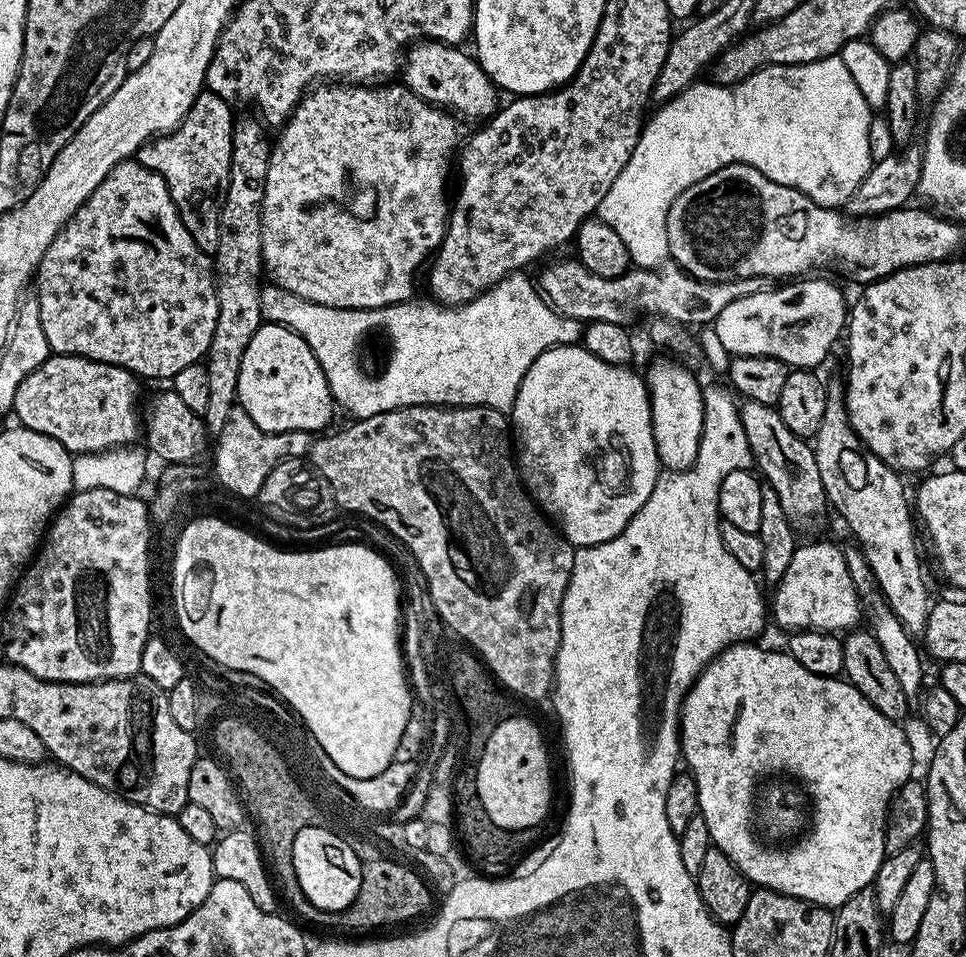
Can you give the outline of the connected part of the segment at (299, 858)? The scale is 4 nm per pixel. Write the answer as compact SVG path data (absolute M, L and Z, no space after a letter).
M303 828L298 830L298 838L294 838L296 848L296 872L300 872L300 884L304 884L304 892L320 904L320 908L348 908L348 900L354 900L362 882L362 860L356 857L356 852L348 844L341 833L321 828Z

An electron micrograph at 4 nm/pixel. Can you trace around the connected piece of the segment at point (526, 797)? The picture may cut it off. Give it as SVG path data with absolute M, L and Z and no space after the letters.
M513 714L507 720L501 720L483 741L484 753L480 756L480 765L474 775L474 787L478 799L498 826L509 830L521 828L535 829L536 824L544 820L548 807L552 804L552 768L548 765L548 748L544 745L544 736L528 720L519 714Z

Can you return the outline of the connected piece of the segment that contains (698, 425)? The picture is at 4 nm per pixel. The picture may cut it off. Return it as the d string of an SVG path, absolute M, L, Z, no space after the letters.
M672 358L664 359L668 360L654 361L646 371L652 433L661 465L669 472L681 472L696 461L704 430L704 393L691 367Z

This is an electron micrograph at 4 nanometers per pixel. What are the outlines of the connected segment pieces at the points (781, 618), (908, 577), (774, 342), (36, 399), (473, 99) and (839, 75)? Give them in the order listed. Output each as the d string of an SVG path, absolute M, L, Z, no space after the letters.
M820 540L817 544L801 543L796 549L790 566L782 580L775 585L776 597L771 597L770 612L787 630L815 630L818 632L843 633L857 627L860 620L862 596L851 581L844 557L845 549Z
M843 387L828 388L826 414L822 417L822 426L818 426L814 447L818 474L822 474L822 486L828 495L831 511L836 511L856 535L855 543L862 547L868 559L879 595L883 596L884 602L908 632L923 633L930 599L924 568L920 565L920 552L916 549L917 525L910 507L910 496L904 493L901 473L882 462L882 458L875 456L860 441L848 417Z
M796 278L779 286L768 288L764 292L755 292L746 298L738 298L718 314L714 331L716 340L729 352L729 357L765 356L787 364L792 370L816 370L819 364L832 352L836 339L841 339L846 328L850 311L849 305L844 305L844 296L836 284L828 280L808 280L812 278Z
M59 354L49 355L46 362L42 362L42 366L38 366L38 370L34 370L34 374L26 374L26 378L22 378L22 386L18 386L18 394L14 394L14 402L12 403L12 412L17 416L19 423L23 427L34 430L38 434L46 434L50 438L57 440L66 451L73 454L83 454L86 452L105 452L108 448L119 448L121 446L132 446L137 443L136 435L142 432L142 416L136 413L136 395L140 392L141 381L133 376L131 372L121 368L118 364L104 364L101 360L88 360L85 356L61 356Z
M427 38L411 45L402 60L402 83L427 104L435 104L437 108L443 108L460 118L469 116L472 120L480 120L476 122L484 122L498 111L498 89L484 73L475 55L468 53L467 56L464 50L460 46Z
M839 55L827 56L824 60L810 62L809 64L791 64L790 66L772 64L769 68L758 70L752 76L741 80L739 84L704 83L693 84L684 92L679 92L674 99L665 100L657 107L660 109L657 110L653 118L651 115L641 131L640 141L634 146L634 154L630 154L630 162L626 162L622 174L618 174L618 178L614 178L614 186L610 186L606 198L600 203L599 219L605 220L614 230L618 230L618 234L622 234L622 238L632 255L633 265L637 268L659 269L665 263L663 260L669 259L668 215L672 210L672 203L690 186L694 186L699 180L705 180L707 176L714 174L720 168L725 168L731 164L748 164L750 167L758 169L762 174L766 174L766 178L770 178L782 186L797 188L802 194L806 194L824 208L834 209L839 209L851 201L852 195L855 194L858 186L866 178L866 174L872 169L874 161L870 154L870 134L868 131L874 116L868 105L864 103L854 78L850 78L850 70L846 70L846 66L842 66Z

